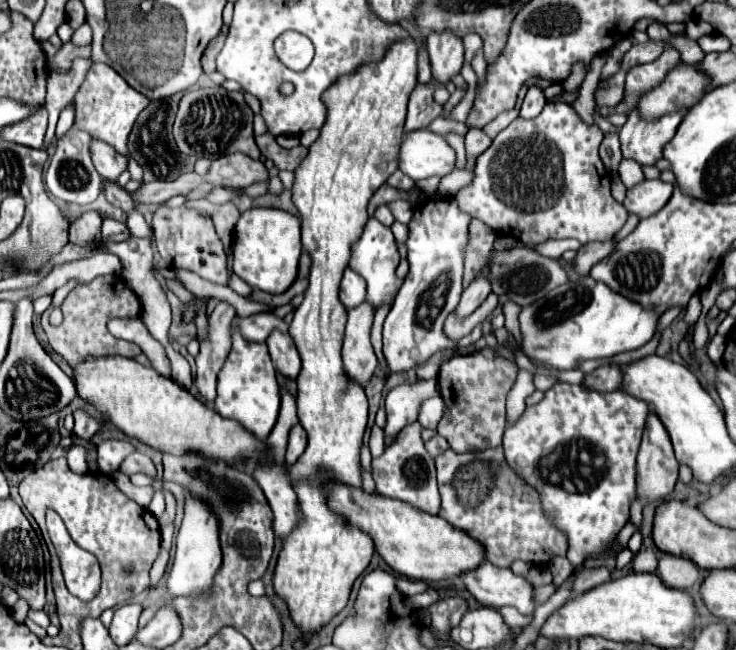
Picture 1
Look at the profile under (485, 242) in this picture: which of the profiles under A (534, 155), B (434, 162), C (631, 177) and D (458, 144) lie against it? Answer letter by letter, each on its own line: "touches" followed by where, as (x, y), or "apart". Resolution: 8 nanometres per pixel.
A: touches (485, 224)
B: apart
C: apart
D: apart

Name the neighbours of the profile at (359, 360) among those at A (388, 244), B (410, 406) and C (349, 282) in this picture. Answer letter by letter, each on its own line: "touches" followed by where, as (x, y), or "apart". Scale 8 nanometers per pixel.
A: touches (371, 303)
B: apart
C: touches (357, 305)

